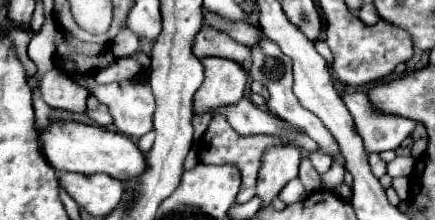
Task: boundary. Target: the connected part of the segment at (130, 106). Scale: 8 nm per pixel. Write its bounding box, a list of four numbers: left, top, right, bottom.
[62,62,154,138]

